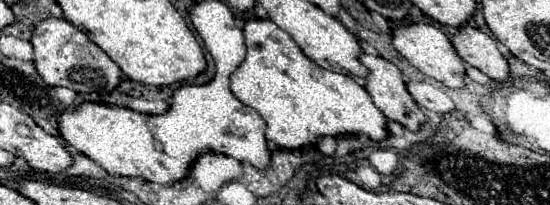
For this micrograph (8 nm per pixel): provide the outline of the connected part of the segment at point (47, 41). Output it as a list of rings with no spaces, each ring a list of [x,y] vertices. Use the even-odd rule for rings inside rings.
[[[48,17],[38,23],[32,33],[32,45],[36,71],[46,85],[62,85],[74,89],[76,93],[90,93],[112,91],[120,83],[120,67],[96,43],[92,43],[84,31],[76,29],[62,17]]]

